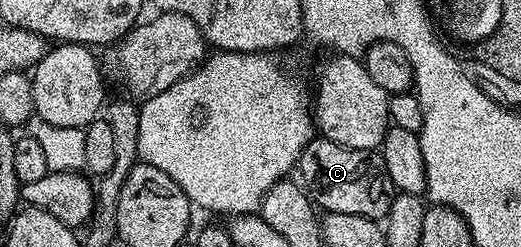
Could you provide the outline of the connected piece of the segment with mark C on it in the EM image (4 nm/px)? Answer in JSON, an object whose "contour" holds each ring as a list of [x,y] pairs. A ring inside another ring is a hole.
{"contour":[[[315,138],[308,142],[308,146],[300,154],[296,165],[300,183],[306,189],[311,200],[323,213],[335,212],[336,214],[356,214],[360,218],[385,221],[386,215],[396,195],[396,189],[392,178],[388,178],[388,166],[384,166],[384,158],[378,150],[356,150],[345,148],[336,142],[325,138]]]}

